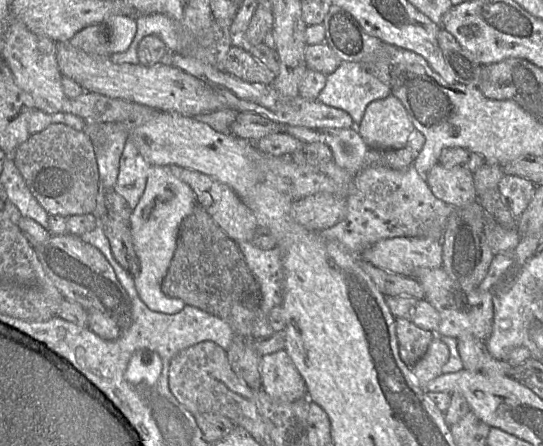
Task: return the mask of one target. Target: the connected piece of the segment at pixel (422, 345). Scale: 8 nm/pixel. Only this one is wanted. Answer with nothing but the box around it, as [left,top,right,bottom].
[395,318,435,367]

